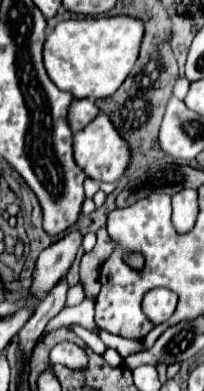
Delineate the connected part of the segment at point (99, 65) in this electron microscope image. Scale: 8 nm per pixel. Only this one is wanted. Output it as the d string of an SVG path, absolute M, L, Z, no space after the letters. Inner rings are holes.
M84 17L84 19L62 21L54 27L54 31L44 41L46 73L58 89L72 93L76 99L110 97L124 83L130 69L134 67L142 37L144 37L144 25L140 23L140 19L134 17Z

